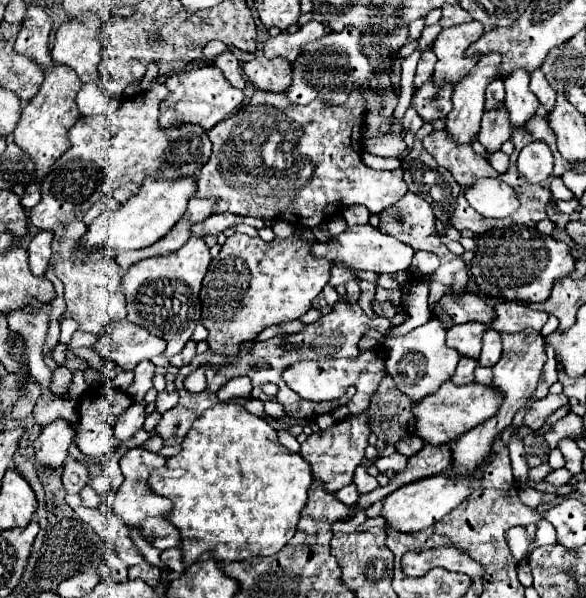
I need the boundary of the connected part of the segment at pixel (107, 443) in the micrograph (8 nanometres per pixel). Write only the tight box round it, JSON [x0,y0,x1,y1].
[75,392,133,458]

